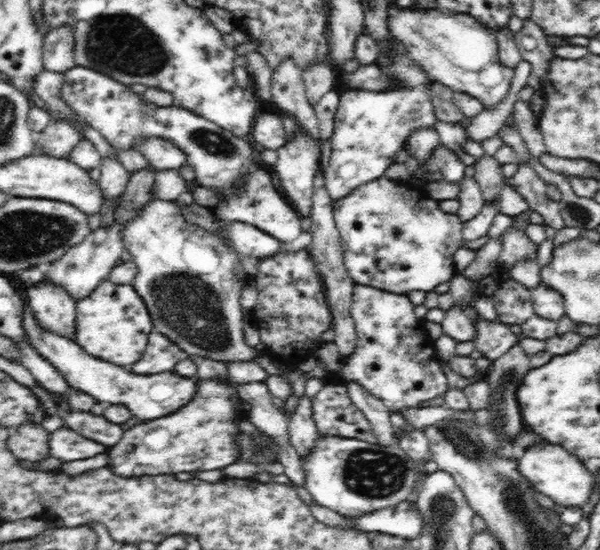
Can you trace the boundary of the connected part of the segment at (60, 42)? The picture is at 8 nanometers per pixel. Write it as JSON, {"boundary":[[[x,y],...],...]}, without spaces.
{"boundary":[[[70,26],[55,28],[44,35],[42,52],[47,71],[65,73],[75,67],[74,34]]]}

